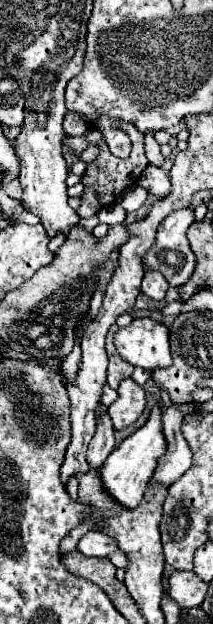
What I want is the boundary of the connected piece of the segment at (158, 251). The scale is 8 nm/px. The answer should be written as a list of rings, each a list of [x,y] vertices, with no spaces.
[[[193,210],[171,212],[157,230],[157,240],[143,256],[145,268],[159,270],[175,288],[183,286],[195,272],[195,256],[185,236],[193,224]]]

